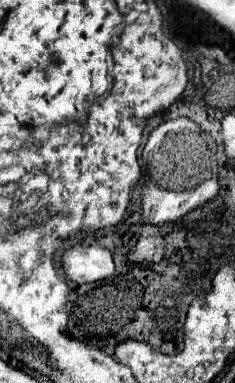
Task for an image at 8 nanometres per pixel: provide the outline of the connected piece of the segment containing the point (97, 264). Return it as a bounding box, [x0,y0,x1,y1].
[63,245,115,283]

